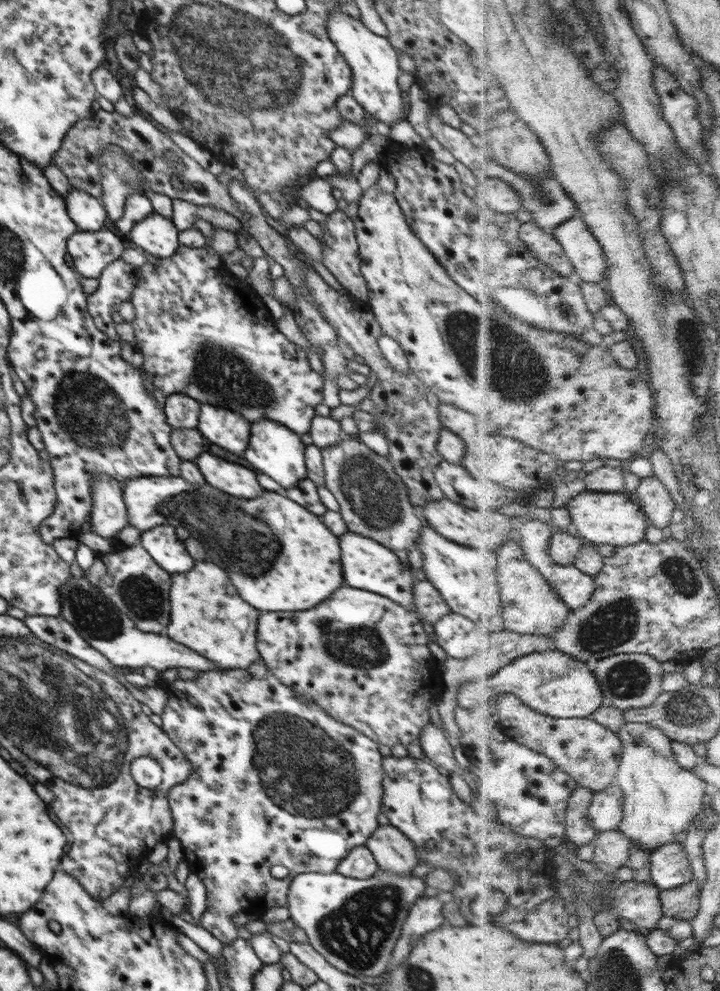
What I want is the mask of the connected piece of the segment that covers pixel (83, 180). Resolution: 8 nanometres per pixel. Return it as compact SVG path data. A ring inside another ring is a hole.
M92 110L88 116L70 127L62 141L62 146L53 156L53 162L67 176L72 187L100 199L103 190L101 154L104 152L104 147L109 144L116 144L130 155L133 165L141 172L143 186L148 191L197 206L216 207L242 221L238 204L230 197L228 189L218 181L217 176L212 175L196 160L190 158L166 133L158 130L149 118L144 117L139 111L135 111L130 117L125 117L116 111Z

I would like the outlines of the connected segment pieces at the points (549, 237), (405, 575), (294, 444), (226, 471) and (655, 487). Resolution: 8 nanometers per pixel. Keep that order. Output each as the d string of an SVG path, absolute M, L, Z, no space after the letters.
M536 221L525 223L521 229L521 238L534 254L554 271L566 277L574 277L577 269L566 252L564 245L558 241L553 232L546 231Z
M348 530L340 538L340 546L342 546L344 580L346 580L348 586L378 593L401 604L410 612L417 612L413 595L413 586L417 579L415 578L414 570L409 565L409 561L406 561L404 564L403 560L394 554L394 551L386 548L383 544Z
M263 418L251 423L250 444L248 444L248 450L246 450L244 458L258 472L274 478L282 486L282 492L284 492L284 488L292 488L295 484L307 478L305 447L299 434L273 420Z
M200 453L195 460L200 473L206 478L206 482L230 496L236 498L256 498L264 490L256 480L256 474L244 466L220 460L212 454Z
M657 475L644 478L635 497L649 516L650 525L662 529L672 524L676 502L666 484Z

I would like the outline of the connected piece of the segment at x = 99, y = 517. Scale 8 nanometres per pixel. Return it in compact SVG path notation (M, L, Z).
M110 476L94 478L91 488L93 507L90 530L112 539L119 530L129 525L122 493L122 483Z

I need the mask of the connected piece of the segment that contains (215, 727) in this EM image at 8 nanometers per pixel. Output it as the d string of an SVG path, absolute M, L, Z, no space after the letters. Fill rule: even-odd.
M226 669L220 671L196 672L196 680L172 680L162 684L168 686L168 690L178 698L178 702L184 708L184 722L186 724L162 724L161 729L174 742L174 745L185 754L192 765L190 776L180 784L169 790L168 800L174 828L172 836L178 838L183 848L183 858L188 863L191 873L202 879L207 888L207 908L202 915L200 924L211 932L223 944L230 944L236 940L239 934L238 928L232 923L232 916L250 910L260 908L268 910L272 907L281 907L287 904L287 896L290 883L296 875L306 872L330 874L336 871L338 863L354 848L366 844L374 829L378 828L378 815L381 813L382 804L382 779L385 776L382 768L383 756L379 752L379 745L362 732L354 730L351 726L332 719L324 709L316 705L314 701L294 693L294 690L278 681L267 672L263 678L253 677L248 669ZM275 864L282 864L289 870L289 876L282 879L272 877L270 868Z

